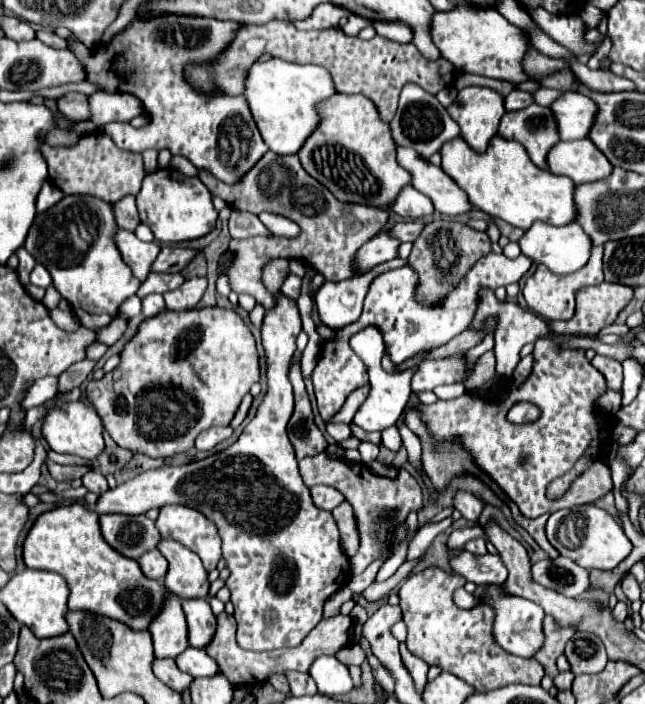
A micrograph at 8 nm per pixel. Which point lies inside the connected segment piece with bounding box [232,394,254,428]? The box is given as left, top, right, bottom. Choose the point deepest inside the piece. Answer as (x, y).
(247, 403)

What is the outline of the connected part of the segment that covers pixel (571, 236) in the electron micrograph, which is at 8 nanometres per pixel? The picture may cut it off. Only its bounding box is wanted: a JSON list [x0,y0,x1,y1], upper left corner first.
[518,222,592,274]

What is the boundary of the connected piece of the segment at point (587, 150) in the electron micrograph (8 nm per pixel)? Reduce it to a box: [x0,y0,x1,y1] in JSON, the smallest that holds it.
[548,138,612,184]

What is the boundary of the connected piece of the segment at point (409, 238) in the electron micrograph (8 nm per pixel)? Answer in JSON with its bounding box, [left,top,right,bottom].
[388,220,422,242]

